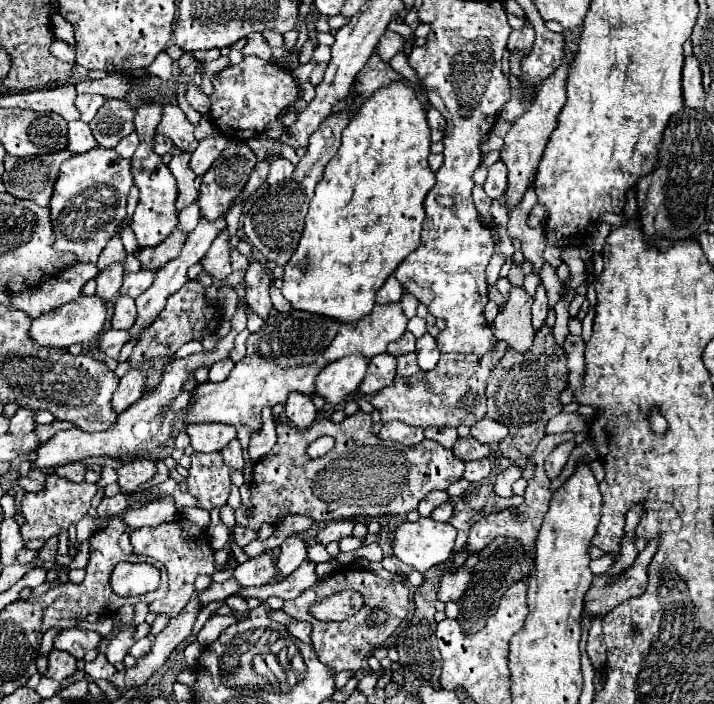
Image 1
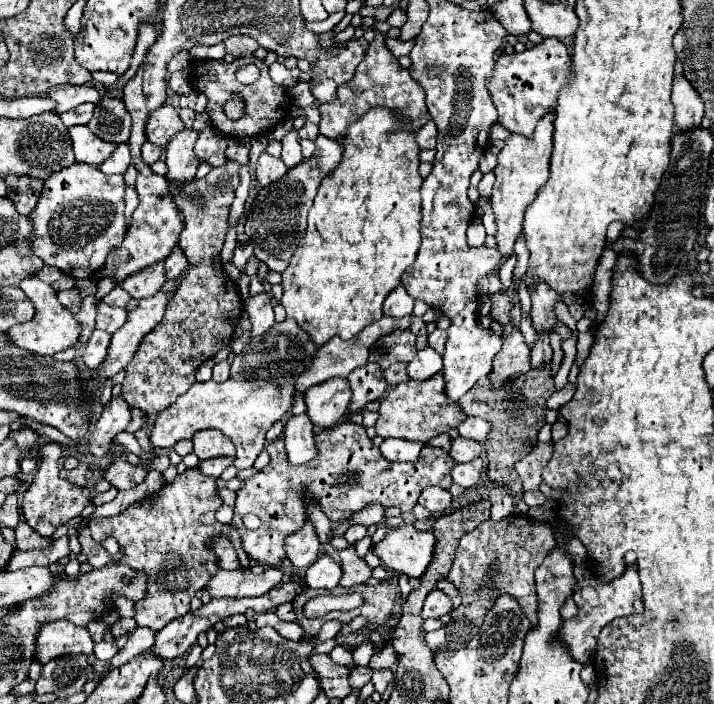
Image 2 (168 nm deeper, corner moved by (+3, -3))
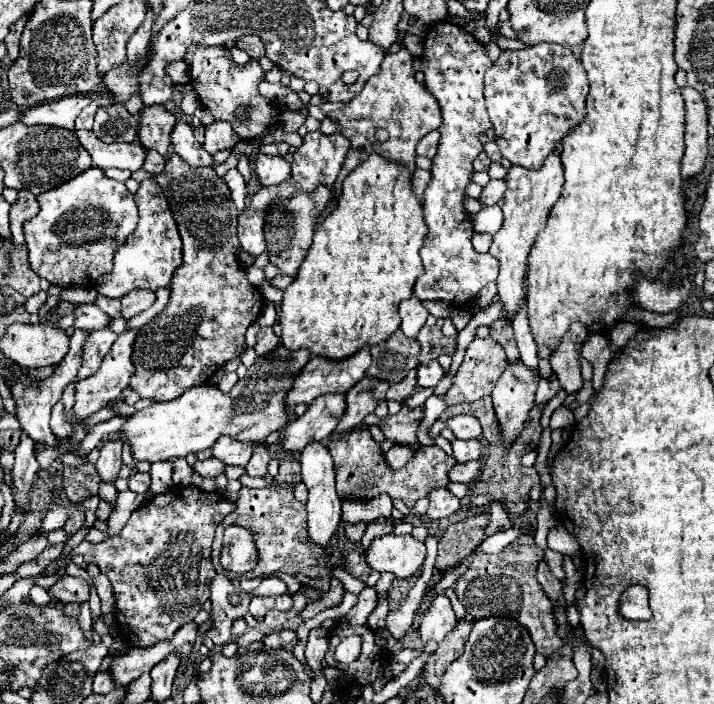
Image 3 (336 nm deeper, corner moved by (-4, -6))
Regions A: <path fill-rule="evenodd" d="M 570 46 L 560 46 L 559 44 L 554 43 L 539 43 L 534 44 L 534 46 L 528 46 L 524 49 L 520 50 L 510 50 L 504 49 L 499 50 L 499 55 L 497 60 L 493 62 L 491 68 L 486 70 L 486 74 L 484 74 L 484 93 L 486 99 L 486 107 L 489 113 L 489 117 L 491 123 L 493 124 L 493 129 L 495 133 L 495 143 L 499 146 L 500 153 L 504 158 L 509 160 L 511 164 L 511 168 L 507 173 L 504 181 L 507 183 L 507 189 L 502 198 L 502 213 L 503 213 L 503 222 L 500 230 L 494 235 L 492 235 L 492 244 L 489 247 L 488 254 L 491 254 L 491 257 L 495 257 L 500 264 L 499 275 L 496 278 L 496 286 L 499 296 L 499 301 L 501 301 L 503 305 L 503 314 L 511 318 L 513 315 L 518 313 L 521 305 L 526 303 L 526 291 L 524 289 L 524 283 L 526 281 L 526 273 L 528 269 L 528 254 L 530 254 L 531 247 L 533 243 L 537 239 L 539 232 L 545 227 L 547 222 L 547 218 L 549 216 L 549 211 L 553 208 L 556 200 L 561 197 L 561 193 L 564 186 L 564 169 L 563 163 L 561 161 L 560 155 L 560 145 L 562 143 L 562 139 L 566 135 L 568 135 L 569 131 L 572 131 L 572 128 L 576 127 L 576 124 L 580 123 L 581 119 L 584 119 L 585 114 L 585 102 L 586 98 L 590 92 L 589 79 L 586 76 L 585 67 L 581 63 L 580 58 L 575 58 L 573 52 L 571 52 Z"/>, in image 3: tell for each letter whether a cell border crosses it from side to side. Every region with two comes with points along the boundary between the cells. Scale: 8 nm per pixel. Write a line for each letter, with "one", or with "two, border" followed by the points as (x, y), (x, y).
A: two, border (559, 148), (552, 151), (536, 169), (528, 169), (521, 165), (513, 164)

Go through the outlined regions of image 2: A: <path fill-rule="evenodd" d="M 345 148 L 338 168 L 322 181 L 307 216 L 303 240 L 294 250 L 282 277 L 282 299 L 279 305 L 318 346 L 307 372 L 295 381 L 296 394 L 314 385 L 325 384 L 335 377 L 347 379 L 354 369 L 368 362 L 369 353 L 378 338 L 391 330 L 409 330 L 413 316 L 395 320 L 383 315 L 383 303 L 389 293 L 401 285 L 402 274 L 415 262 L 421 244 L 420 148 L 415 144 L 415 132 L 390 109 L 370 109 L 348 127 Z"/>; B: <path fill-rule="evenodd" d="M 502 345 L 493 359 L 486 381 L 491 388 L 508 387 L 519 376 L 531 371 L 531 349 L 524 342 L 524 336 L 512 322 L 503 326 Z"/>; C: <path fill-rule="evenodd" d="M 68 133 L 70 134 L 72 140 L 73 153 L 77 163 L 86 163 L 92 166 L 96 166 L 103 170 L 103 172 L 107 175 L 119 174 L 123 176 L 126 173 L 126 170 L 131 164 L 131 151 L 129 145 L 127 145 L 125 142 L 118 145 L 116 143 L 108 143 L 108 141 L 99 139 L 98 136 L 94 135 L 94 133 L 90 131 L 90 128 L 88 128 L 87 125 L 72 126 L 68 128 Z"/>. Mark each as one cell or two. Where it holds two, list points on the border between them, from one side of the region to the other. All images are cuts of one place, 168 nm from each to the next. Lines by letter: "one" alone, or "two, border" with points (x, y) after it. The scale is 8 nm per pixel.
A: two, border (383, 315), (380, 319), (368, 324), (349, 339), (343, 339), (335, 335), (318, 346)
B: one
C: two, border (119, 145), (109, 157), (99, 168)

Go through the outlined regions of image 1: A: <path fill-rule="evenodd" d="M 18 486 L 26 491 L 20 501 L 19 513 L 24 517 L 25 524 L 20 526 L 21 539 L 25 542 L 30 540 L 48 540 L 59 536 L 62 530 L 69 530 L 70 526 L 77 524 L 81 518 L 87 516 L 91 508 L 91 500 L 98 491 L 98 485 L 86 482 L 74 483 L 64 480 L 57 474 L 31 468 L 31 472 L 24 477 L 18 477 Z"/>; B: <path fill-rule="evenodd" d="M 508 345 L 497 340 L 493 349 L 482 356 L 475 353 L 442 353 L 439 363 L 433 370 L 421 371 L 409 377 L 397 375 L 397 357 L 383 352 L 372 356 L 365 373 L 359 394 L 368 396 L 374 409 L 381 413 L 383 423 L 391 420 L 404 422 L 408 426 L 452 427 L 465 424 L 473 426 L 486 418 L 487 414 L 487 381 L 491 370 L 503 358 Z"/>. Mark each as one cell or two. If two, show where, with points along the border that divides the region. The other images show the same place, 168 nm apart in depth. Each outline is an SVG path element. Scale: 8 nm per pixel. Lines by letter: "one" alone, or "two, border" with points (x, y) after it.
A: two, border (47, 474), (43, 489), (26, 493)
B: two, border (396, 374), (388, 385), (368, 396)

